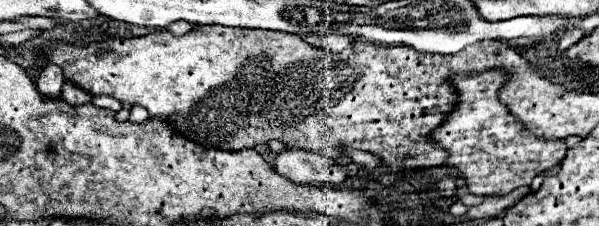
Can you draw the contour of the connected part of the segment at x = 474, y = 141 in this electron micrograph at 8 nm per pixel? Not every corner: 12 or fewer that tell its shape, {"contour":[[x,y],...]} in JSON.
{"contour":[[502,69],[452,75],[430,139],[472,195],[506,195],[558,165],[498,99]]}

